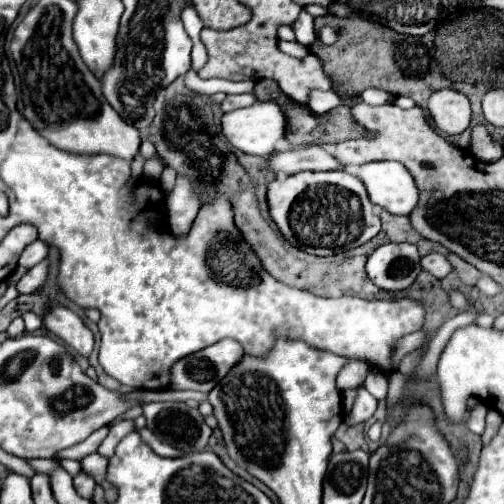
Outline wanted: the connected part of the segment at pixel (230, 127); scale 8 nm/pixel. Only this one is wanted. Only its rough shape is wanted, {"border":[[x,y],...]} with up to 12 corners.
{"border":[[275,102],[223,116],[223,136],[241,152],[267,156],[287,118]]}

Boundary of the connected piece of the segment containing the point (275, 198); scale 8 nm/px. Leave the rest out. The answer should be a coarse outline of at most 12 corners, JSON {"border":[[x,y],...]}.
{"border":[[345,170],[275,178],[269,212],[313,256],[369,242],[379,216]]}

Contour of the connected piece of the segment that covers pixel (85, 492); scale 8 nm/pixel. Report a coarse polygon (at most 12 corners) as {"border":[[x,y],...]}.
{"border":[[85,472],[73,478],[79,496],[93,496],[95,482]]}

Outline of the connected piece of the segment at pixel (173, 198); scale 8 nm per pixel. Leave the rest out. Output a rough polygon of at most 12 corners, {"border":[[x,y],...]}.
{"border":[[177,174],[167,196],[167,222],[187,234],[201,202],[187,176]]}

